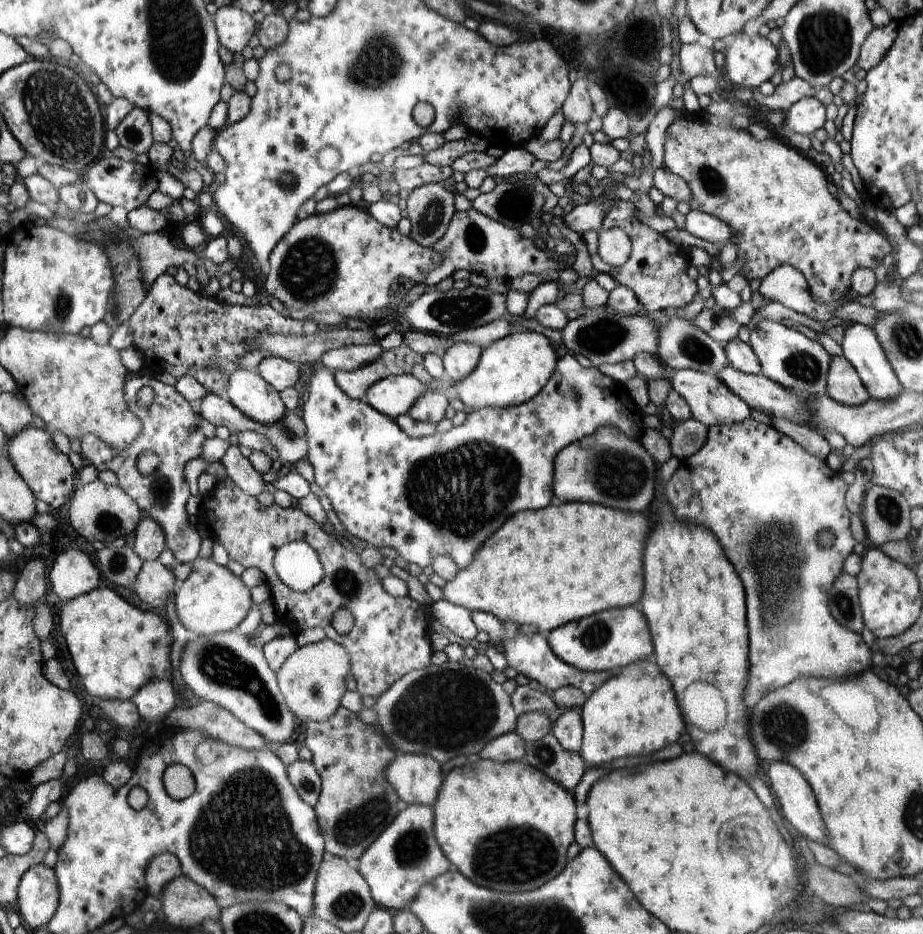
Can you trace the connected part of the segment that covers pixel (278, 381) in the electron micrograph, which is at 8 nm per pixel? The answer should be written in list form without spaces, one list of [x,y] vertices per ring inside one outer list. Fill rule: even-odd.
[[[274,356],[262,359],[258,365],[258,372],[278,392],[294,387],[301,376],[300,370],[295,363]]]

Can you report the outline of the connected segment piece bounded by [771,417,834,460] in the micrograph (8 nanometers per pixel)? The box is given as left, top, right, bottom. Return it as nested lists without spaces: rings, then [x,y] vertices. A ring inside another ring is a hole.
[[[776,417],[771,418],[771,424],[776,428],[780,428],[780,430],[782,429],[790,438],[793,438],[814,456],[826,460],[828,454],[834,451],[831,444],[821,434],[804,424],[799,425]]]

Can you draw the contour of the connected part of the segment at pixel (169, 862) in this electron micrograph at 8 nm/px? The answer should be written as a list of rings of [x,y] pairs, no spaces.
[[[170,853],[155,856],[145,870],[147,894],[157,897],[161,890],[183,874],[178,858]]]

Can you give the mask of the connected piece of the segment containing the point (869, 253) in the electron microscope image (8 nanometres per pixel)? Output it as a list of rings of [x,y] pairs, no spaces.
[[[691,115],[673,122],[665,135],[663,167],[688,184],[691,192],[688,204],[692,211],[715,216],[732,229],[733,236],[727,242],[738,247],[736,259],[744,258],[739,272],[749,282],[761,281],[780,265],[790,265],[806,277],[813,300],[827,305],[845,298],[852,290],[850,276],[854,270],[875,270],[884,264],[886,255],[894,252],[888,239],[869,226],[869,222],[850,216],[830,194],[826,184],[831,172],[792,148],[787,141],[772,138],[758,141],[747,130],[713,127],[710,120],[701,121]]]

